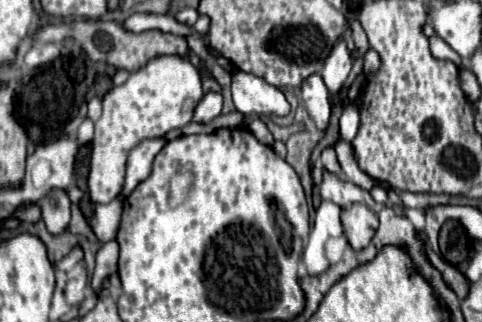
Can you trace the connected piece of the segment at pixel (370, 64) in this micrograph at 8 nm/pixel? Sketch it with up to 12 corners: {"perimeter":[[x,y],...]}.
{"perimeter":[[376,50],[364,54],[364,74],[372,76],[380,66]]}

